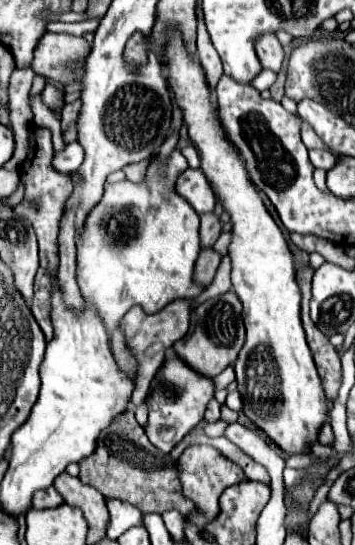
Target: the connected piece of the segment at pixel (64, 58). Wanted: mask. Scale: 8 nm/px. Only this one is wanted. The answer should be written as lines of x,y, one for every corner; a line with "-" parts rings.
46,33
34,51
32,69
42,77
50,77
62,85
68,85
74,81
74,69
70,65
84,61
88,53
90,45
84,37

